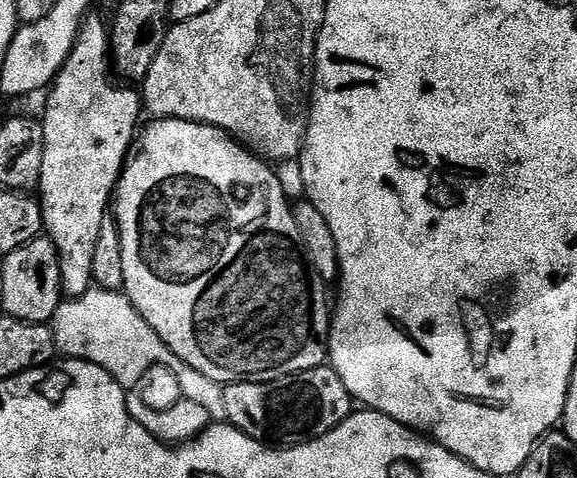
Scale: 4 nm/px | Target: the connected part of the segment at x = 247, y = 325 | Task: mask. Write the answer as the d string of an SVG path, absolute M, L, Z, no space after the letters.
M155 119L145 127L136 134L127 153L113 196L113 214L121 233L121 258L125 260L123 291L131 304L174 355L181 357L185 365L193 365L197 373L205 373L205 377L220 385L264 383L286 375L296 375L305 369L324 366L329 359L333 318L332 304L327 304L329 287L305 257L301 233L297 230L297 221L293 221L292 204L281 189L281 181L277 181L274 170L258 155L248 151L238 139L232 139L227 132L204 123Z

